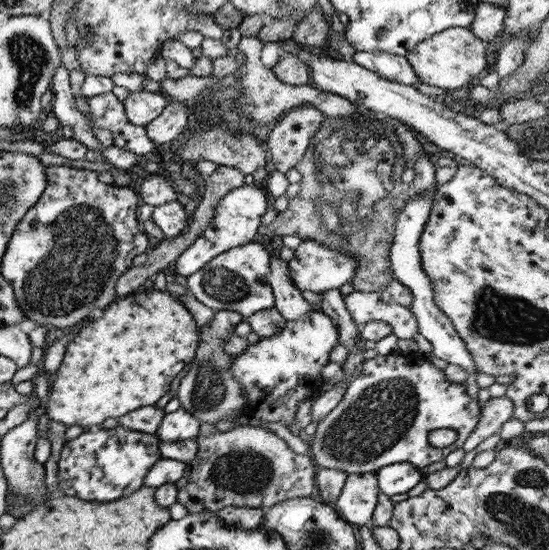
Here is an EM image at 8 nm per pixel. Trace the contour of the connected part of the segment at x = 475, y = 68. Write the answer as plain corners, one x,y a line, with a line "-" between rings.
452,27
422,40
406,57
420,83
450,92
468,86
488,65
487,44
480,41
468,28

